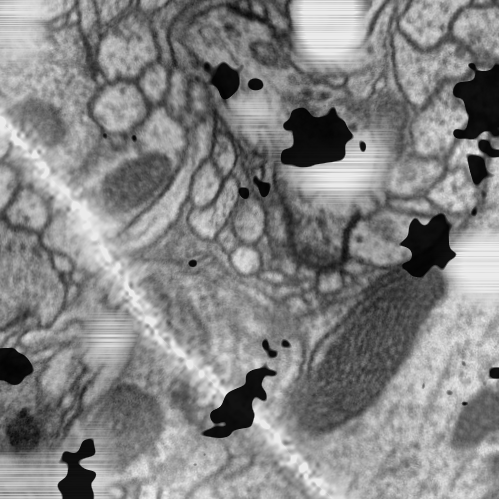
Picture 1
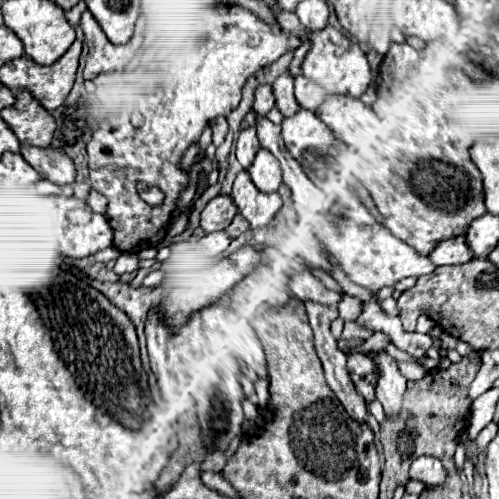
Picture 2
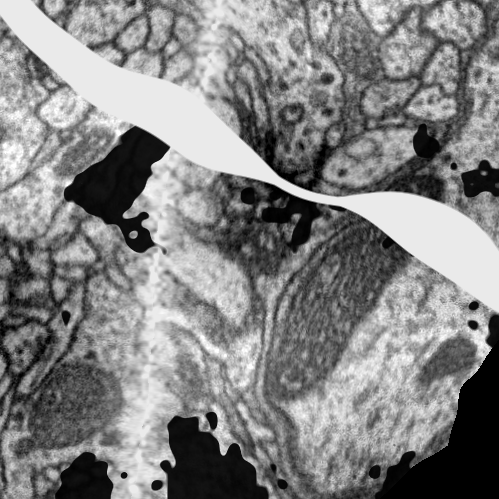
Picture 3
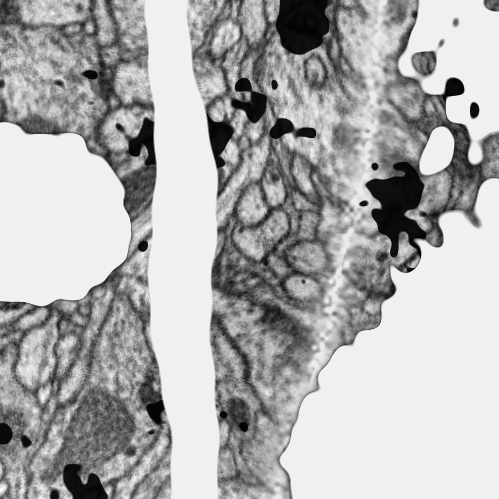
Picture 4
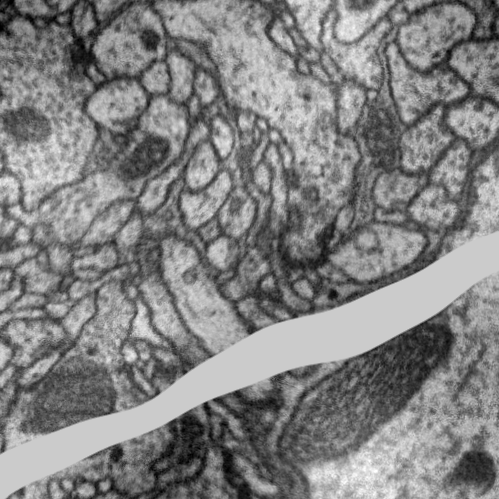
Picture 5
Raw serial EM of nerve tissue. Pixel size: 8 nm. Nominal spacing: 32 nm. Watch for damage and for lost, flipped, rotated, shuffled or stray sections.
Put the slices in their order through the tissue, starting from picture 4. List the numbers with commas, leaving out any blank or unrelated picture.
4, 1, 2, 3, 5

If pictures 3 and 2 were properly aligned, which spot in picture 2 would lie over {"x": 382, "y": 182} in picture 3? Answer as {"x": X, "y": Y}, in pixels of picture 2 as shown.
{"x": 61, "y": 258}

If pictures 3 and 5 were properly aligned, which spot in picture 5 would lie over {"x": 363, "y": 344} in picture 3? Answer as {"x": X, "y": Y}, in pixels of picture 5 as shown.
{"x": 387, "y": 440}

